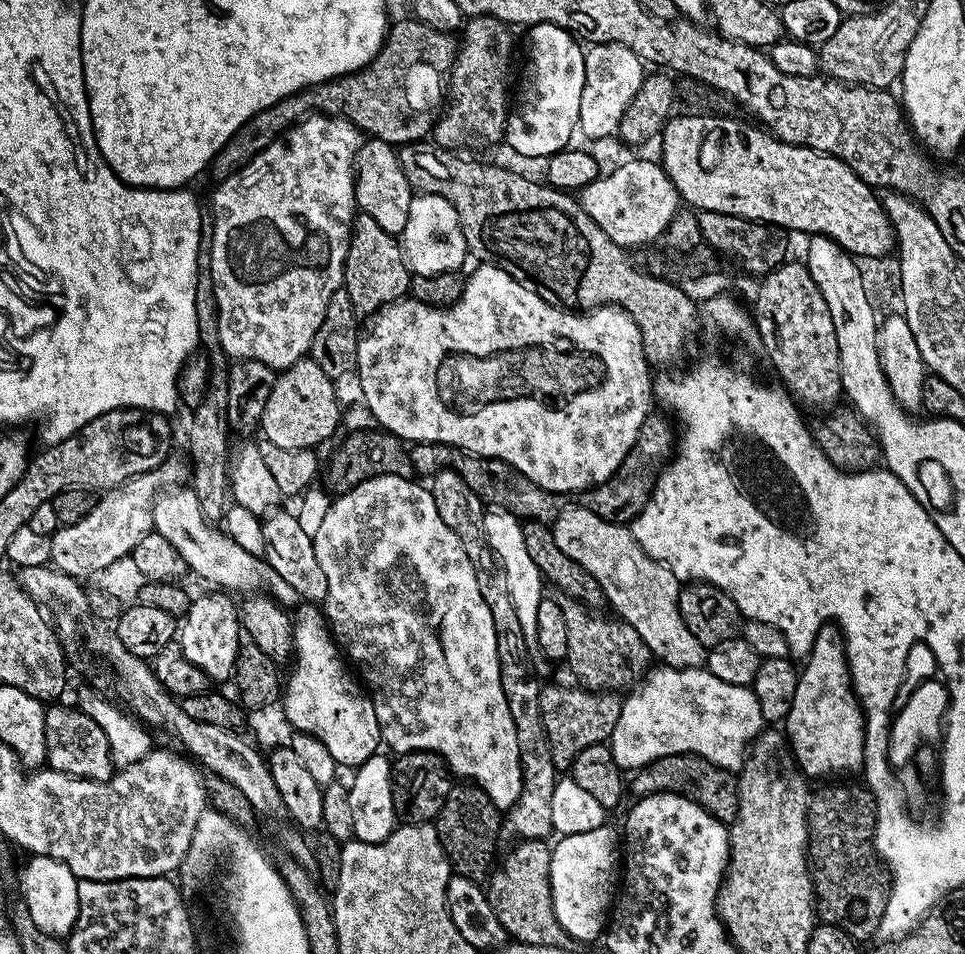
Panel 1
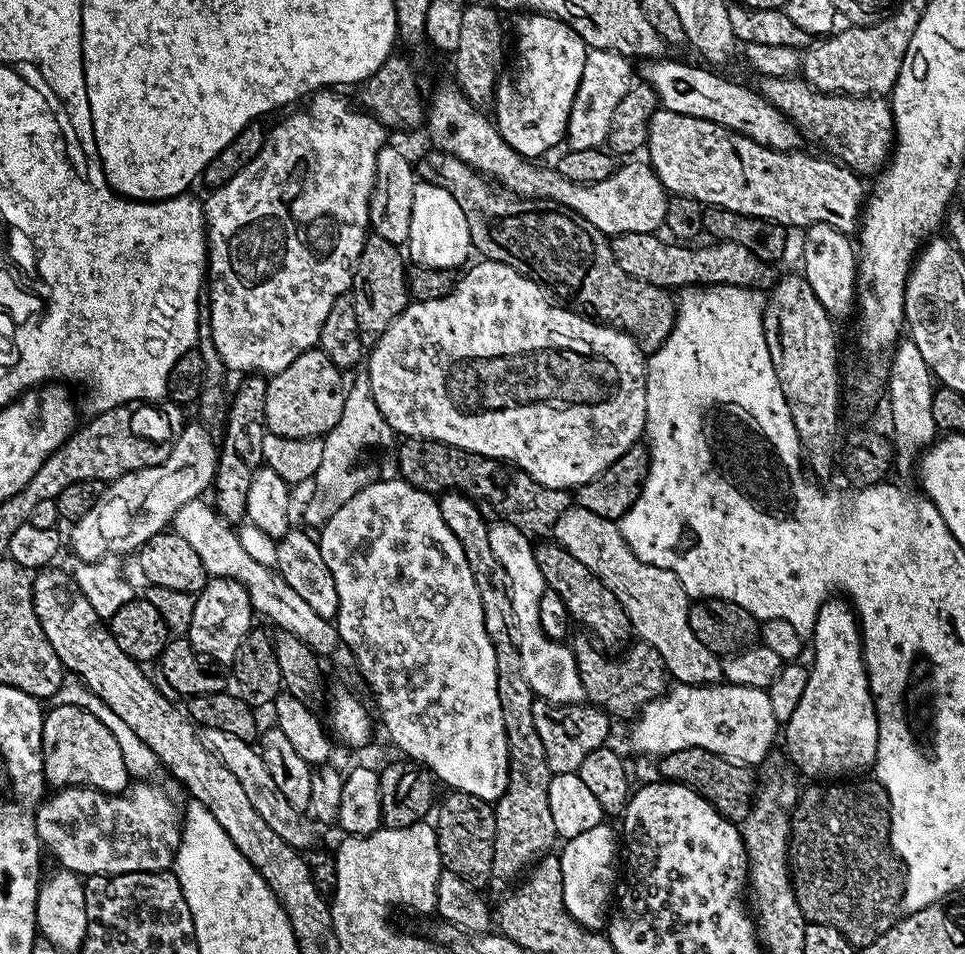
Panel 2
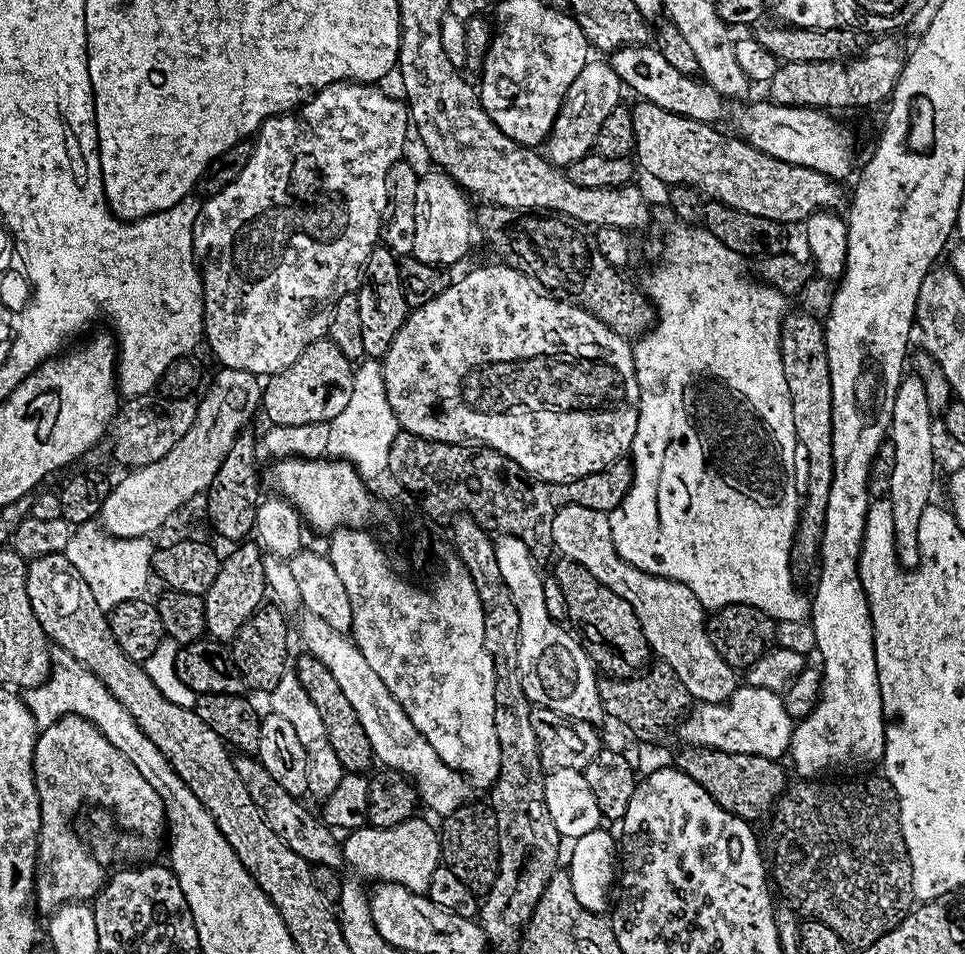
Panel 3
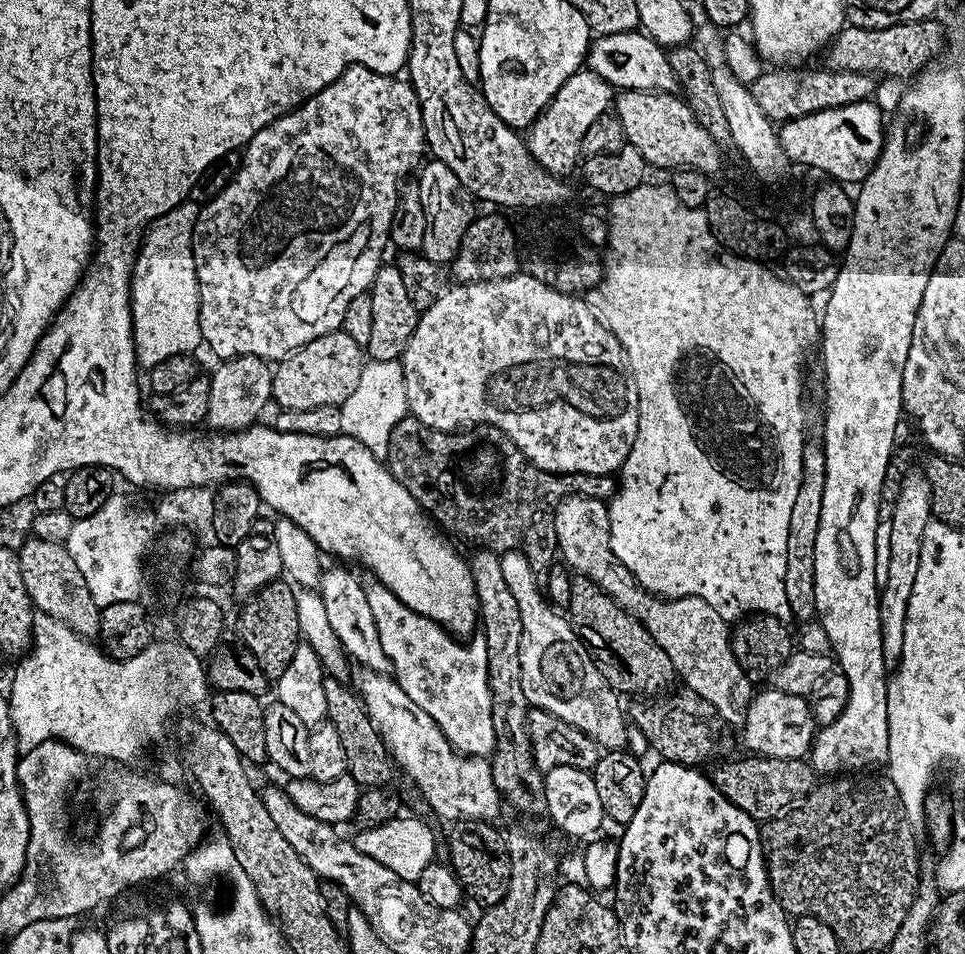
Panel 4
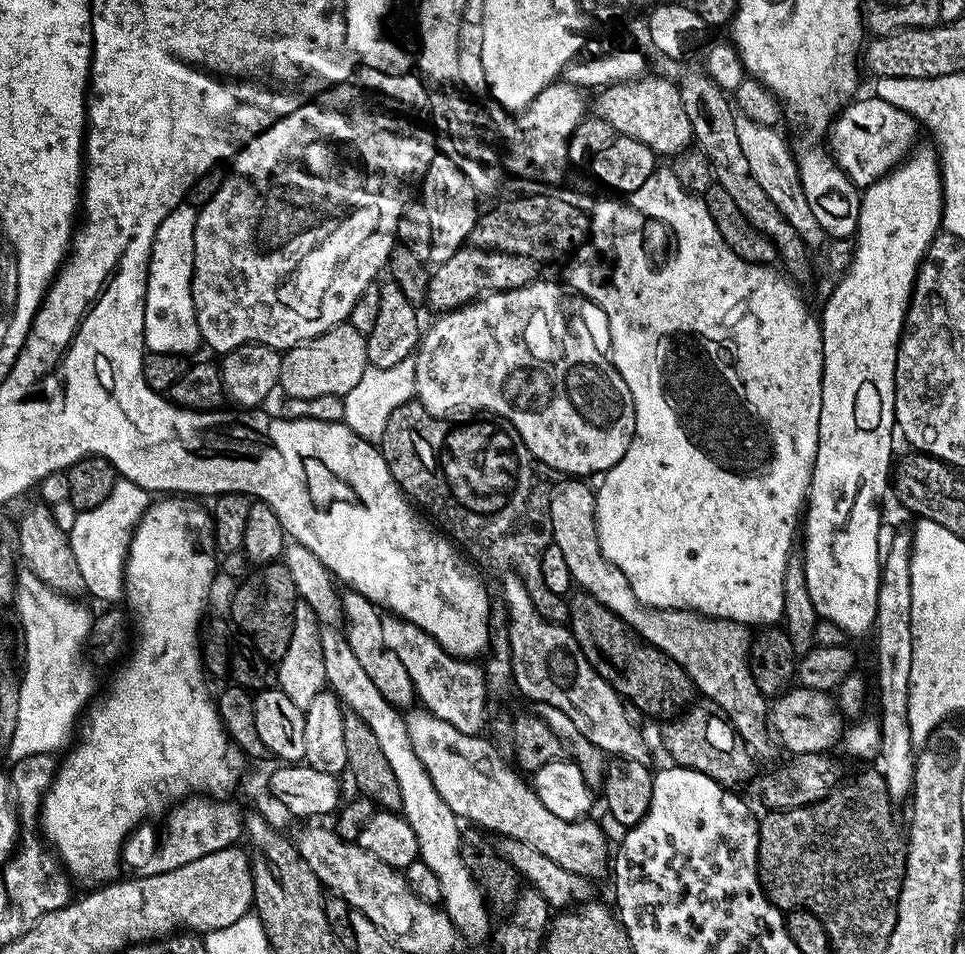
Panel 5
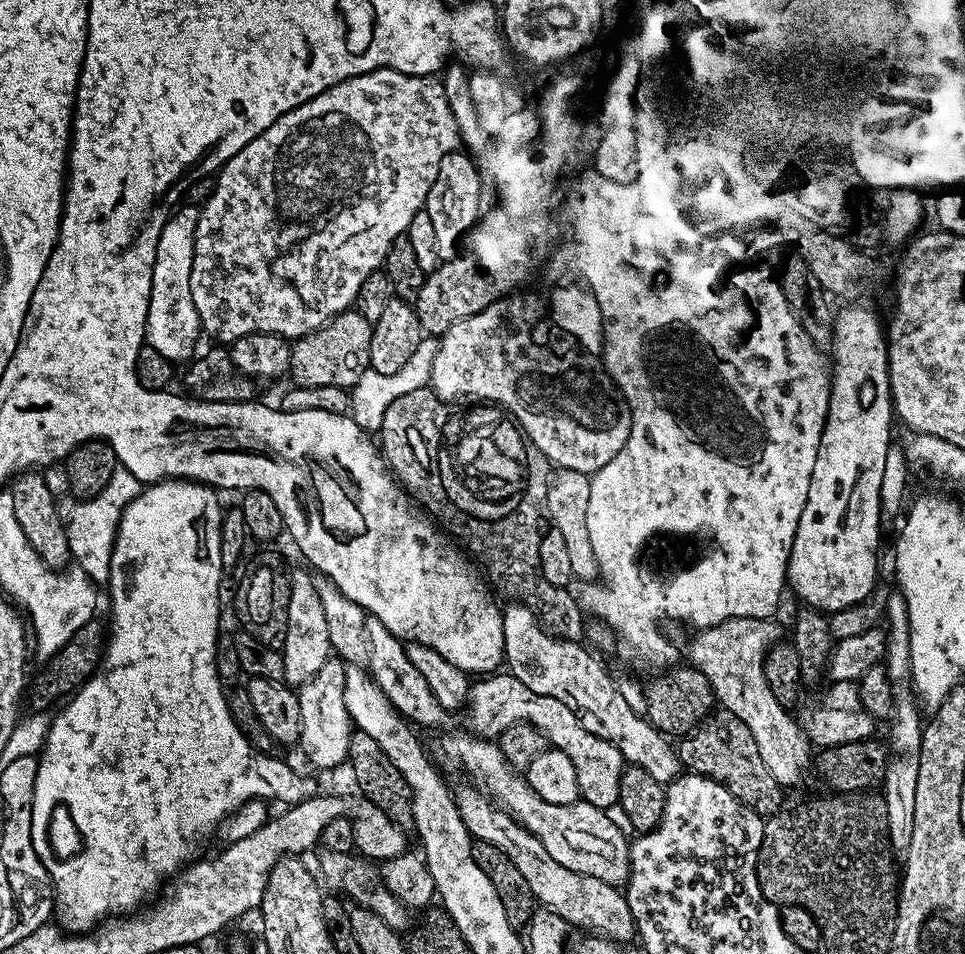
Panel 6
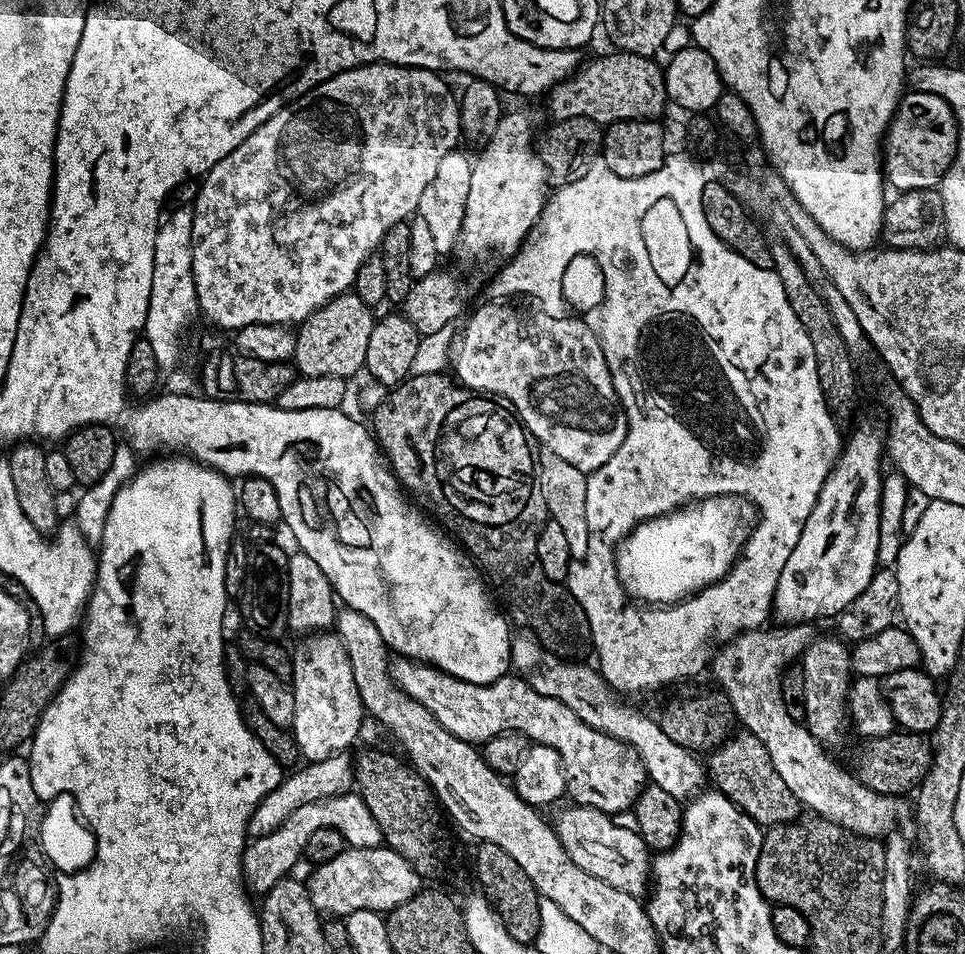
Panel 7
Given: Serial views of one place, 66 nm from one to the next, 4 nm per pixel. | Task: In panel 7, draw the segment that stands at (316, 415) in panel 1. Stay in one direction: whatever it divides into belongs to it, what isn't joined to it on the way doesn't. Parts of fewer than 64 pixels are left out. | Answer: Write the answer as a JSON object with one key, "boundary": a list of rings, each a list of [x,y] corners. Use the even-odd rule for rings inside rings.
{"boundary":[[[349,290],[343,296],[336,296],[326,302],[314,314],[304,319],[303,324],[295,329],[296,354],[294,368],[301,376],[342,376],[352,378],[356,371],[361,371],[366,362],[366,345],[370,343],[370,330],[374,323],[373,309],[362,298],[356,296],[355,291]]]}

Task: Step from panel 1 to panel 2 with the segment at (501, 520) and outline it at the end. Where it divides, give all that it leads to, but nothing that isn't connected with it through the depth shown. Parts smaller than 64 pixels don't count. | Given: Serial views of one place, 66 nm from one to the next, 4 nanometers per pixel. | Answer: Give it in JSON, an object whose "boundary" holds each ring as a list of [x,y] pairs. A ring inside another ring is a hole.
{"boundary":[[[499,522],[489,527],[488,533],[490,550],[494,550],[494,558],[498,558],[508,579],[508,593],[514,606],[516,633],[520,635],[522,674],[526,674],[526,682],[533,697],[548,700],[552,704],[581,703],[585,694],[575,651],[567,643],[551,640],[542,630],[542,622],[538,620],[538,602],[546,585],[542,578],[542,570],[538,570],[533,541],[528,541],[529,533]]]}

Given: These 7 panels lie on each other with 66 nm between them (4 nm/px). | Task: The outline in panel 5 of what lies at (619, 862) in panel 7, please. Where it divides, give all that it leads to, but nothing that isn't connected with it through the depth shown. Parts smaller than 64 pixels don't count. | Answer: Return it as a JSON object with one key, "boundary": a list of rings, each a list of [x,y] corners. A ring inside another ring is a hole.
{"boundary":[[[427,710],[419,711],[409,711],[406,716],[410,746],[414,746],[418,762],[426,766],[434,790],[442,794],[442,802],[446,802],[461,821],[489,833],[501,832],[501,837],[536,848],[546,854],[550,862],[579,876],[595,878],[603,874],[607,864],[609,867],[610,856],[604,853],[606,839],[595,819],[567,820],[550,814],[535,791],[525,781],[524,785],[511,767],[504,765],[495,746],[483,740],[483,735],[462,734],[462,730],[454,730],[450,722],[442,722],[442,718]]]}

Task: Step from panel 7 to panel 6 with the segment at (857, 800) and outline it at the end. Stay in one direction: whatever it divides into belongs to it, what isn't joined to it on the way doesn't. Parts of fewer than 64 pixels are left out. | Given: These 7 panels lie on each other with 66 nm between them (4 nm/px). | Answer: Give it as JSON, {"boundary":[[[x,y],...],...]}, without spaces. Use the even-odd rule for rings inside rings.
{"boundary":[[[734,618],[717,624],[715,628],[697,631],[695,633],[697,636],[693,638],[692,645],[688,648],[688,656],[692,659],[689,660],[691,667],[699,668],[700,673],[706,678],[706,682],[710,682],[719,707],[742,721],[746,730],[750,730],[750,734],[754,734],[754,742],[758,742],[758,754],[762,758],[762,762],[766,762],[766,770],[770,770],[770,774],[781,786],[788,786],[788,784],[798,783],[807,768],[809,771],[808,748],[810,749],[810,741],[801,732],[800,725],[794,719],[793,713],[789,709],[783,708],[778,702],[778,698],[774,698],[774,694],[770,694],[770,686],[766,682],[764,662],[768,658],[768,653],[785,639],[783,626],[775,624],[776,622],[772,618],[766,620]]]}

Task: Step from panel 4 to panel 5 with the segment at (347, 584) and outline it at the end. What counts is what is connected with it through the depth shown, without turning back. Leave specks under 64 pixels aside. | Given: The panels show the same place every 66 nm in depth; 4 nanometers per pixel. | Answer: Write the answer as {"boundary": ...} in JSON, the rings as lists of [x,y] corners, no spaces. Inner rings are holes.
{"boundary":[[[351,590],[343,593],[342,624],[346,629],[350,650],[354,650],[354,658],[358,658],[358,662],[362,662],[362,670],[366,670],[366,674],[370,674],[370,682],[374,682],[374,686],[378,686],[378,690],[382,690],[382,694],[389,703],[395,705],[397,709],[404,710],[409,707],[407,704],[413,703],[414,700],[410,674],[406,674],[406,666],[402,666],[398,654],[391,652],[384,644],[380,618],[381,613],[376,605],[371,604],[362,594]]]}

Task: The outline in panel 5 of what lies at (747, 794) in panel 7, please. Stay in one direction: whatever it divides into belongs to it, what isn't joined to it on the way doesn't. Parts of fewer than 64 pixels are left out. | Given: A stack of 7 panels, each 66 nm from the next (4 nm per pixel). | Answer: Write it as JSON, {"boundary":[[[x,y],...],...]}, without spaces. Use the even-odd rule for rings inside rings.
{"boundary":[[[695,708],[665,723],[668,725],[664,728],[664,748],[672,759],[669,761],[681,768],[698,770],[726,788],[735,789],[736,784],[747,785],[754,776],[752,756],[748,753],[749,745],[723,715],[707,716],[702,709]]]}

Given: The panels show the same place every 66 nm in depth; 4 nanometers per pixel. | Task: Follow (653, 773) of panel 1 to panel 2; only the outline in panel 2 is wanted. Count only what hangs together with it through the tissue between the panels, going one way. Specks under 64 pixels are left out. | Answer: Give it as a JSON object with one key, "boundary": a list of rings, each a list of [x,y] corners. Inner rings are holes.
{"boundary":[[[687,748],[686,750],[674,750],[670,754],[659,757],[660,772],[665,781],[674,784],[685,784],[694,789],[699,796],[706,798],[718,814],[722,814],[727,820],[743,822],[750,814],[752,801],[758,787],[757,777],[751,767],[734,764],[731,760],[714,754],[710,750],[701,748]]]}

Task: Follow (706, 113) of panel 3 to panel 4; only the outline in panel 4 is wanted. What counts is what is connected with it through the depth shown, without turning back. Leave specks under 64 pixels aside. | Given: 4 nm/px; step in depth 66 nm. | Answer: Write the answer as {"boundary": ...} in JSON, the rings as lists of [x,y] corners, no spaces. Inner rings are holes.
{"boundary":[[[643,31],[596,36],[590,43],[585,57],[587,69],[598,74],[613,89],[646,89],[671,92],[677,89],[676,75],[670,69],[667,51]]]}

